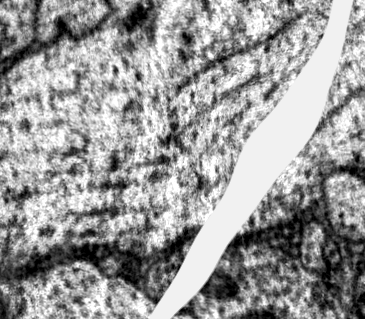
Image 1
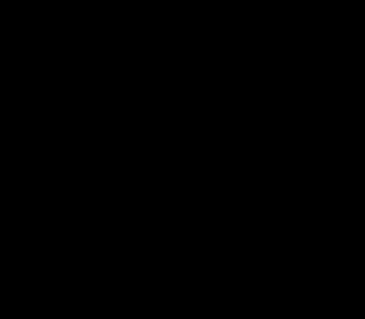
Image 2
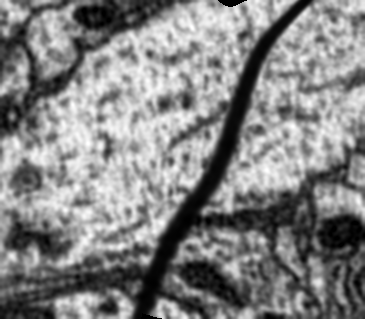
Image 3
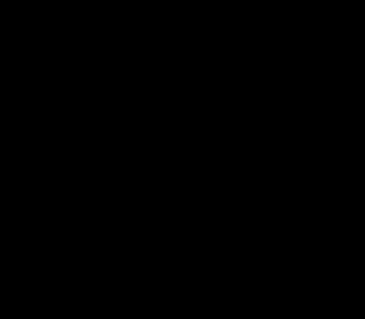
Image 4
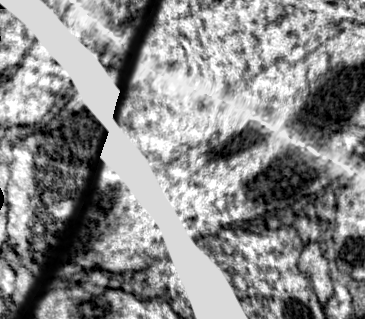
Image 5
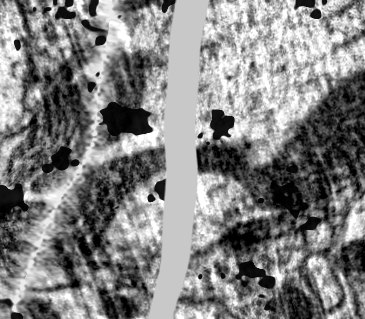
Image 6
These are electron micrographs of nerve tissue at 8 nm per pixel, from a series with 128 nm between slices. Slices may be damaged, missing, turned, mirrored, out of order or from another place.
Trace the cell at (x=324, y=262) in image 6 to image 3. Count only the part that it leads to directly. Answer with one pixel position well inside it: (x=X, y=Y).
(x=287, y=254)

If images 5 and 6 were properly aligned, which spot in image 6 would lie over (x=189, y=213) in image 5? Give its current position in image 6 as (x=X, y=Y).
(x=209, y=215)

